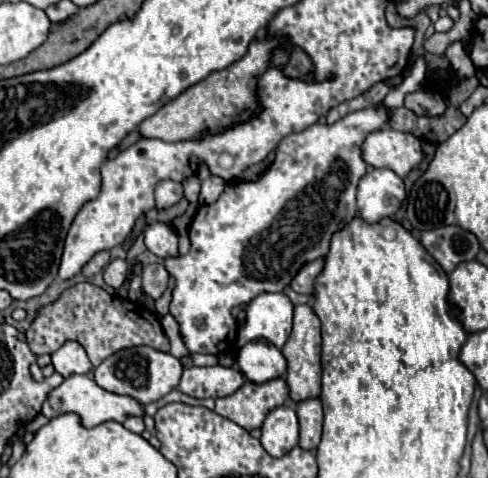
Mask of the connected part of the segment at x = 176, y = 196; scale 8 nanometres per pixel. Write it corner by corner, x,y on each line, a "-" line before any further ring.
162,180
154,188
154,196
156,196
158,210
170,208
172,204
176,204
182,198
182,184
174,182
174,180

